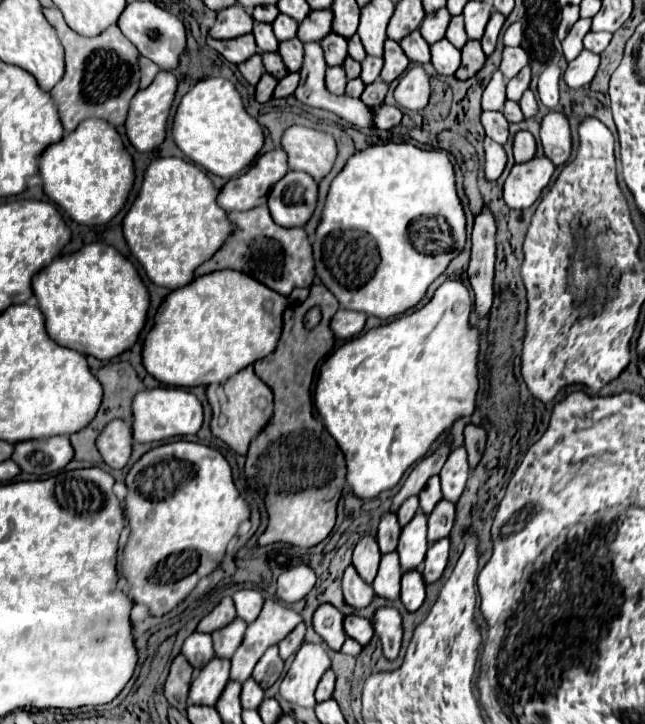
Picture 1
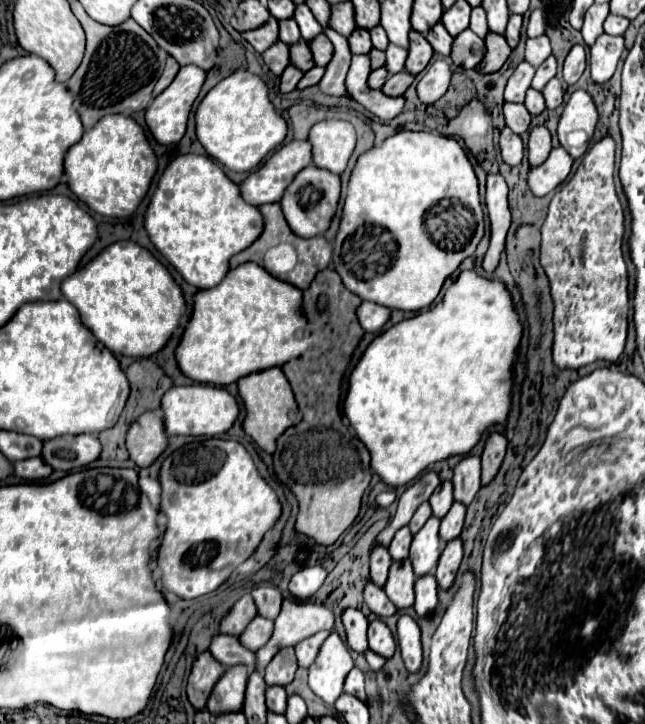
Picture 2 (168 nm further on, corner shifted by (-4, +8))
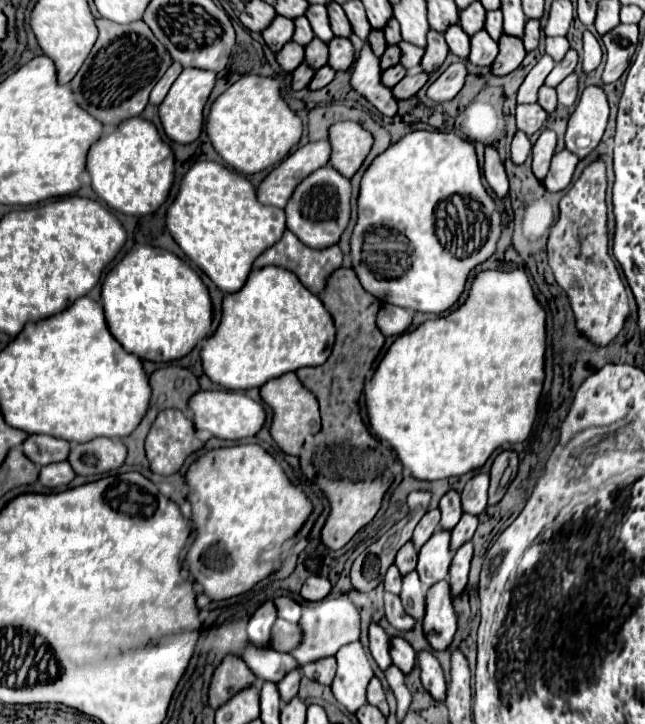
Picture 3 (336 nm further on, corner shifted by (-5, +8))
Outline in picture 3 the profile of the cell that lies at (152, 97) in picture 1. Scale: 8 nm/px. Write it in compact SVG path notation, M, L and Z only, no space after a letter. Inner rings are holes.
M184 68L182 70L182 74L176 78L168 96L164 98L164 102L158 108L162 128L170 140L180 142L180 144L190 144L198 138L198 134L202 130L204 104L206 104L210 92L214 88L214 82L216 82L216 74L210 70L196 70L196 68Z

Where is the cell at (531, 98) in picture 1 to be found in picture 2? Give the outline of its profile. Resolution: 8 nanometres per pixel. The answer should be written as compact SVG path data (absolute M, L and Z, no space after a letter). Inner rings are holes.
M553 78L545 88L543 88L543 96L545 96L545 102L547 102L547 108L549 110L555 110L563 104L563 82L561 78Z

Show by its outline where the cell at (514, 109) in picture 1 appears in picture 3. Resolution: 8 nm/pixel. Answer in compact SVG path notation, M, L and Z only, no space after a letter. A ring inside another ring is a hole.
M542 86L538 90L538 104L546 110L546 112L554 112L556 108L556 90L554 88L548 88L548 86Z

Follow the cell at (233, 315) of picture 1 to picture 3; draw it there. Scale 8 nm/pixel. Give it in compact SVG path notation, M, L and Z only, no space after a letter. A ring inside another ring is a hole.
M264 266L260 270L252 270L242 290L234 294L226 294L222 298L222 314L220 324L212 336L202 340L200 360L204 374L224 386L226 390L248 390L260 388L270 378L282 376L286 372L294 372L302 366L320 366L326 362L330 352L324 352L334 342L334 322L326 312L324 304L318 296L314 296L302 282L294 276L294 272L286 272L286 268Z

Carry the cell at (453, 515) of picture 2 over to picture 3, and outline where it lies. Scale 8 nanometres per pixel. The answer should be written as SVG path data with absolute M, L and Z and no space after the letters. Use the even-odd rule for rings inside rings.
M462 514L460 522L452 528L452 538L450 538L450 552L456 552L464 542L468 542L474 536L474 530L478 526L478 518L474 514Z

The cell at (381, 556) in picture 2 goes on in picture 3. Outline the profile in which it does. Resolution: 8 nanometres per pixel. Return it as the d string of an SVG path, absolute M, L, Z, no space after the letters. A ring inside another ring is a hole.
M392 564L384 576L384 590L392 592L392 594L398 594L400 592L400 584L402 584L402 576L396 568L396 564Z

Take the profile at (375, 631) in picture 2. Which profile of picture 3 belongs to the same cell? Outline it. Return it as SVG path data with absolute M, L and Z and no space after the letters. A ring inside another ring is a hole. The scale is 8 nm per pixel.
M390 638L390 658L394 666L408 674L416 662L416 652L404 638Z

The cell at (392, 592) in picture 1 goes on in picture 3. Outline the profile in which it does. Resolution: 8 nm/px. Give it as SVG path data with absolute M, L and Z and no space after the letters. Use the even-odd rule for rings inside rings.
M408 572L402 578L400 600L402 600L402 606L406 608L406 612L410 616L414 616L414 620L422 620L422 616L424 616L424 596L426 596L426 592L418 580L418 574Z

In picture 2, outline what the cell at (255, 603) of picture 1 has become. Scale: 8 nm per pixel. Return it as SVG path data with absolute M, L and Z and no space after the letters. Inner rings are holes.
M259 586L251 594L253 594L255 602L257 602L259 616L275 620L277 612L281 612L281 602L283 602L281 590L275 588L275 586Z

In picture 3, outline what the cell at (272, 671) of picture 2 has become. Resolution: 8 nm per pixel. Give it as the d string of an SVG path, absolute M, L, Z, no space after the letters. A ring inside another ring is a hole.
M294 668L294 670L290 670L290 672L278 682L278 692L280 692L282 702L286 702L286 700L290 700L290 698L294 698L294 696L298 694L300 678L302 678L300 668Z

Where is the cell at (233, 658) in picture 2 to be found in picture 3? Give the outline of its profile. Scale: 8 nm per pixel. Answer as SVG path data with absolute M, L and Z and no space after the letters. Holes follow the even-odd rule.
M248 646L240 654L240 658L254 672L258 684L262 684L266 680L278 682L282 678L282 674L286 674L290 668L298 666L298 662L294 658L290 658L288 654L282 654L282 652L274 652L272 648Z

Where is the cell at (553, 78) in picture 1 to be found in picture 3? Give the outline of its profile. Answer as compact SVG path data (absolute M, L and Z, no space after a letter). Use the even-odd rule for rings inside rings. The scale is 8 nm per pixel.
M584 32L584 56L582 56L582 72L592 72L602 60L600 42L594 38L594 34Z

